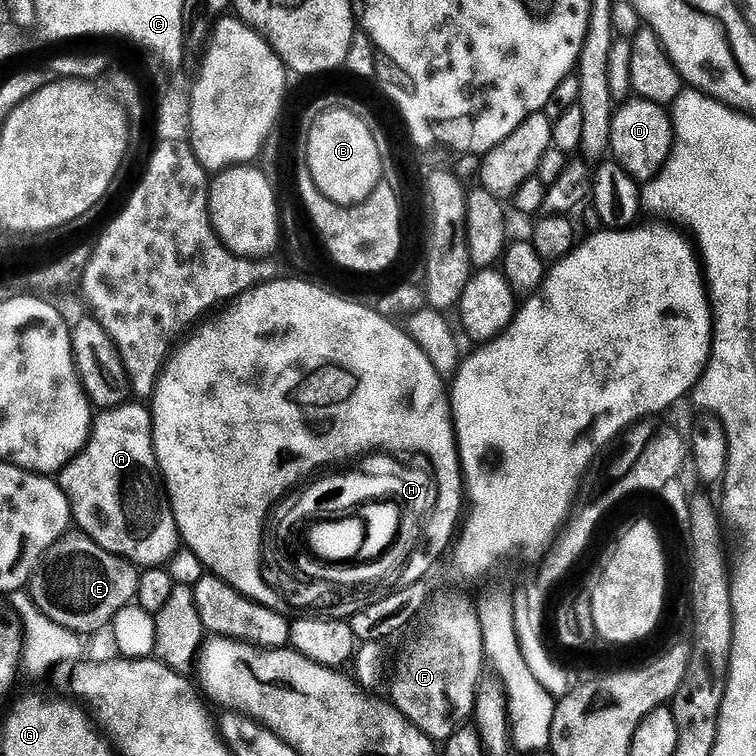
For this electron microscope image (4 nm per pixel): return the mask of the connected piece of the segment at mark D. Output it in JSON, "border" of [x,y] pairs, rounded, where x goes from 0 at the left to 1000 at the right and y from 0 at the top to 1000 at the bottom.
{"border":[[[836,130],[812,147],[804,183],[806,205],[847,241],[861,238],[884,210],[889,196],[889,164],[885,149],[858,132]]]}

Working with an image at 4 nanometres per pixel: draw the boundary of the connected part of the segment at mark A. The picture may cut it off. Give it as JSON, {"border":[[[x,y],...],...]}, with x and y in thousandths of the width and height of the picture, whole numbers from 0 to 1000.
{"border":[[[165,532],[157,534],[153,540],[134,544],[131,549],[123,554],[122,571],[116,577],[116,586],[112,587],[111,594],[106,597],[97,608],[79,620],[77,626],[77,639],[95,671],[95,687],[99,697],[104,700],[110,708],[118,709],[130,722],[135,722],[135,728],[140,728],[152,735],[159,735],[163,741],[171,741],[175,746],[194,754],[221,747],[224,745],[221,741],[225,739],[237,725],[241,725],[241,716],[238,713],[238,702],[233,694],[233,687],[228,679],[228,667],[222,661],[222,647],[217,644],[217,631],[212,628],[212,612],[206,608],[206,597],[204,595],[204,585],[201,583],[201,546],[192,536],[189,540],[185,534],[189,533]]]}

